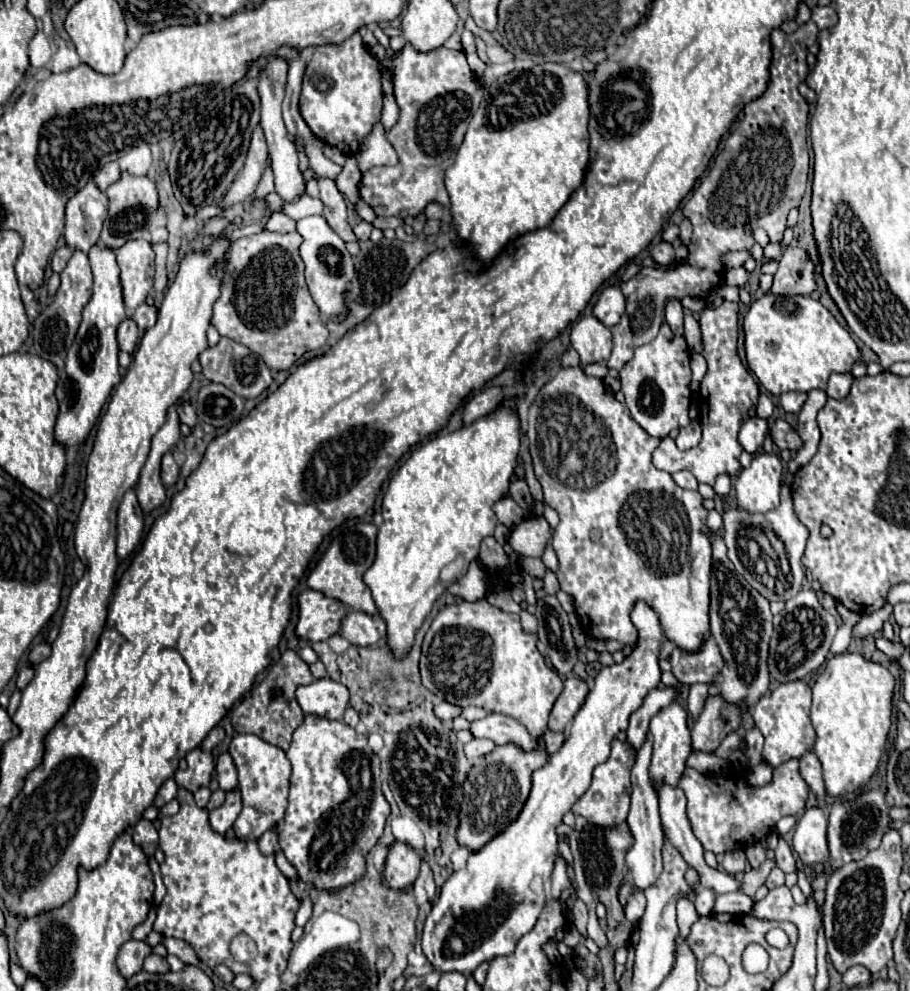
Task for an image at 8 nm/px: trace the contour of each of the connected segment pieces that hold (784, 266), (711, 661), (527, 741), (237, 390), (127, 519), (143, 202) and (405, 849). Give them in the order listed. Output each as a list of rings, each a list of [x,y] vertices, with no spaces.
[[[793,245],[787,247],[779,269],[773,275],[771,293],[775,295],[811,295],[817,289],[813,279],[813,261],[807,257],[807,253]]]
[[[709,637],[705,641],[705,647],[697,653],[683,655],[681,649],[675,649],[671,655],[671,665],[673,665],[673,675],[683,685],[707,683],[707,681],[713,681],[723,669],[723,657],[715,641]]]
[[[491,713],[479,721],[471,723],[471,733],[473,737],[487,737],[495,745],[505,745],[505,743],[515,743],[521,745],[521,749],[533,749],[533,739],[529,737],[527,729],[513,721],[511,717]]]
[[[223,337],[215,347],[205,349],[201,353],[199,361],[203,365],[203,375],[209,381],[225,385],[227,389],[231,389],[235,395],[239,395],[243,399],[259,397],[273,383],[271,371],[265,365],[265,361],[259,355],[255,355],[249,347],[245,347],[245,345],[241,345],[241,343],[233,341],[233,339],[227,339],[227,337]]]
[[[131,489],[129,493],[125,493],[117,515],[117,557],[121,561],[125,561],[137,547],[141,531],[143,531],[143,511],[139,507],[135,491]]]
[[[121,173],[121,179],[113,183],[105,195],[109,197],[109,215],[103,223],[101,245],[107,249],[119,249],[131,239],[149,237],[149,225],[157,211],[157,189],[155,183],[147,177],[133,177],[129,173]]]
[[[395,841],[389,847],[383,881],[397,891],[409,889],[419,877],[419,861],[421,861],[419,855],[409,845]]]

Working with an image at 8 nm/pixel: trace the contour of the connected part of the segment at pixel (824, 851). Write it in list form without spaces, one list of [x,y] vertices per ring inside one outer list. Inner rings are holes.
[[[811,807],[799,817],[793,835],[793,849],[805,869],[829,859],[827,815],[821,807]]]

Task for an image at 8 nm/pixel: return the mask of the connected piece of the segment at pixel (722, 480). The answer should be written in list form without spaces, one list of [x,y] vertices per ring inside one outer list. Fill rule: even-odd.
[[[721,474],[717,477],[713,489],[717,495],[724,500],[728,498],[731,490],[731,478],[727,474]]]

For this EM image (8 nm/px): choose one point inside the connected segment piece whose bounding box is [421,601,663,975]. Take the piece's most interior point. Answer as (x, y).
(518, 863)

